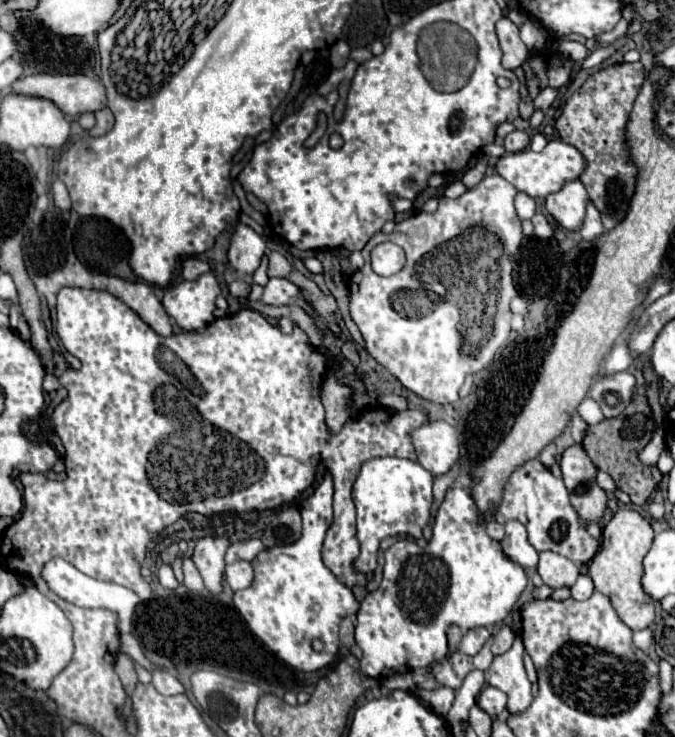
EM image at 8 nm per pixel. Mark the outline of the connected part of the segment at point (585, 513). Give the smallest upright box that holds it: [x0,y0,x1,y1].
[561,445,607,521]

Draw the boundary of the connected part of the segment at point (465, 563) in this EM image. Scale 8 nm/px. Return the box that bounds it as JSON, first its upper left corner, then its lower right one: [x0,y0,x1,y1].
[355,487,527,679]

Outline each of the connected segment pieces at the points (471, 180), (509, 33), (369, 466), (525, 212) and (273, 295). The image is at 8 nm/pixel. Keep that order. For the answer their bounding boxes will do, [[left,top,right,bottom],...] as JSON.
[[463,161,487,187],[495,17,529,69],[353,457,433,573],[515,193,535,219],[263,277,303,305]]

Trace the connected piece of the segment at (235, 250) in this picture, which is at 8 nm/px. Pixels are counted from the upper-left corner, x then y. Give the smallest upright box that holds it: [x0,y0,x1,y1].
[229,223,265,273]

